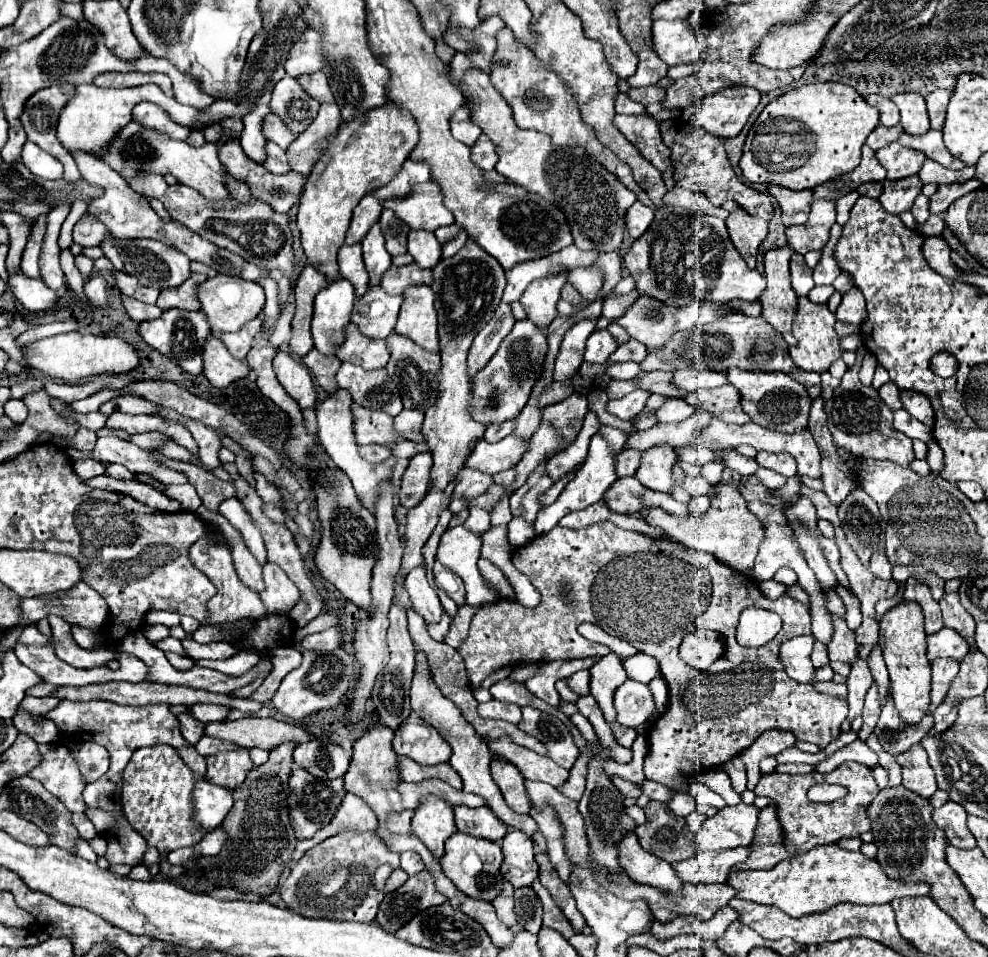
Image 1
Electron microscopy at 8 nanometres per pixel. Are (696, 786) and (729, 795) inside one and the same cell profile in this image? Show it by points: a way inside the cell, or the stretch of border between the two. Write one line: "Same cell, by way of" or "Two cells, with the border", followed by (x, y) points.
Two cells, with the border (692, 780), (702, 781), (709, 789), (721, 795), (726, 801), (726, 806)

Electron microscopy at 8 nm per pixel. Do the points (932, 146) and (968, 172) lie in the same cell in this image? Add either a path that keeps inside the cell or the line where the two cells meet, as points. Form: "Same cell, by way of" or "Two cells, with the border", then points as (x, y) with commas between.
Two cells, with the border (926, 158), (933, 159), (933, 161), (940, 163), (943, 167), (946, 167), (947, 169), (961, 170), (963, 169), (963, 167), (966, 166)

